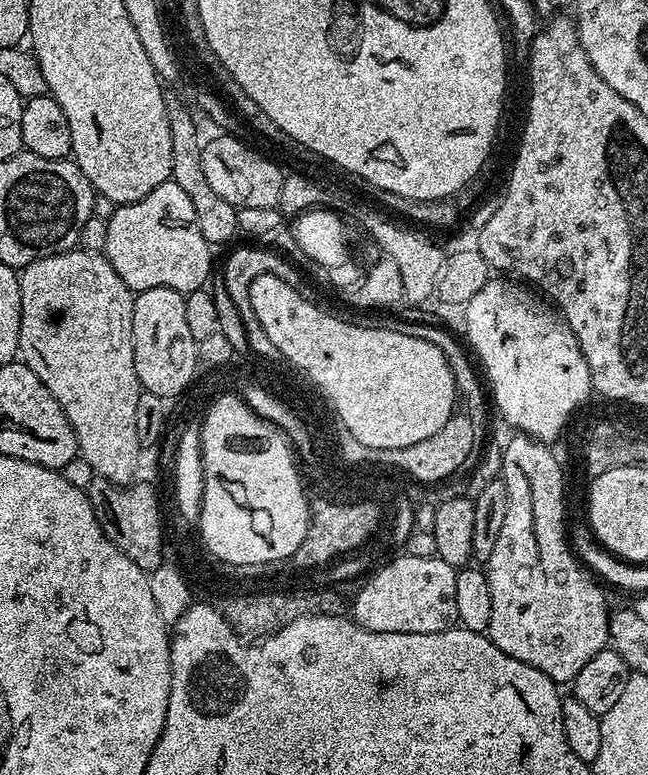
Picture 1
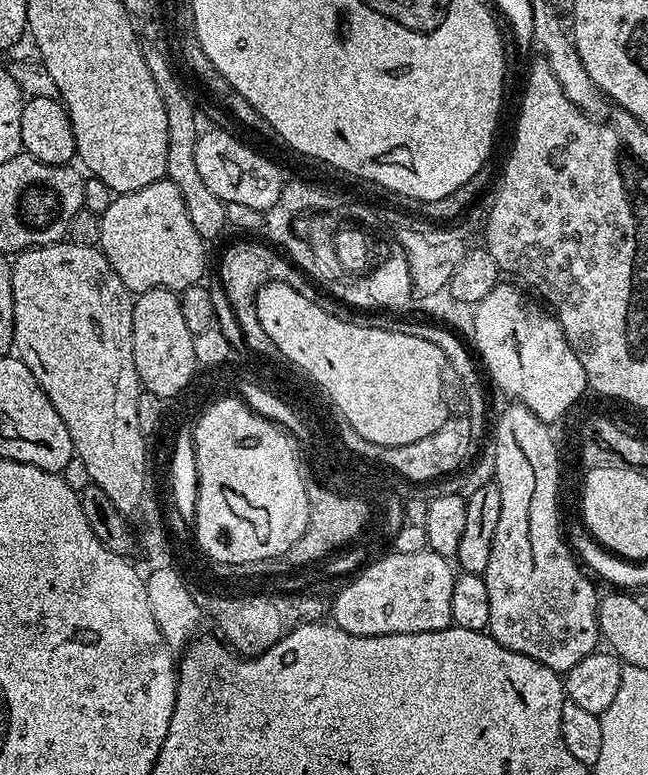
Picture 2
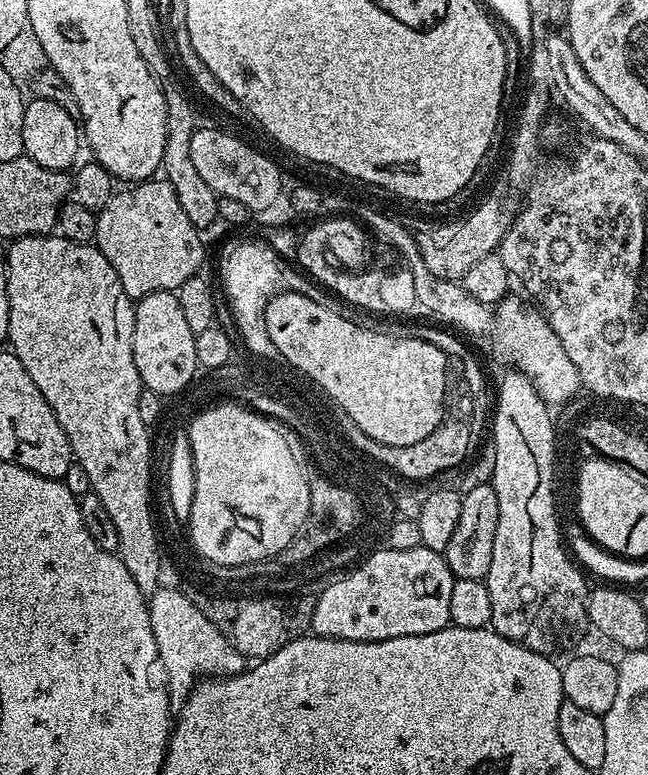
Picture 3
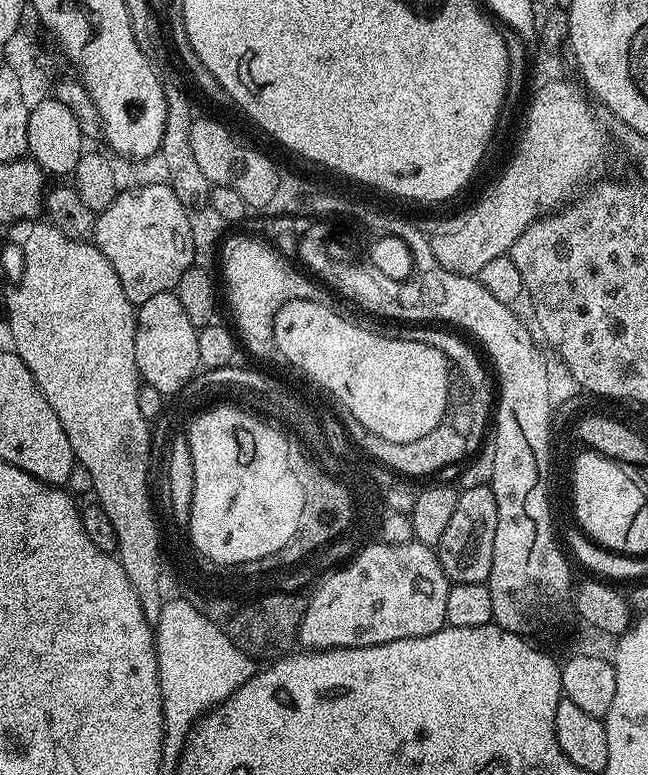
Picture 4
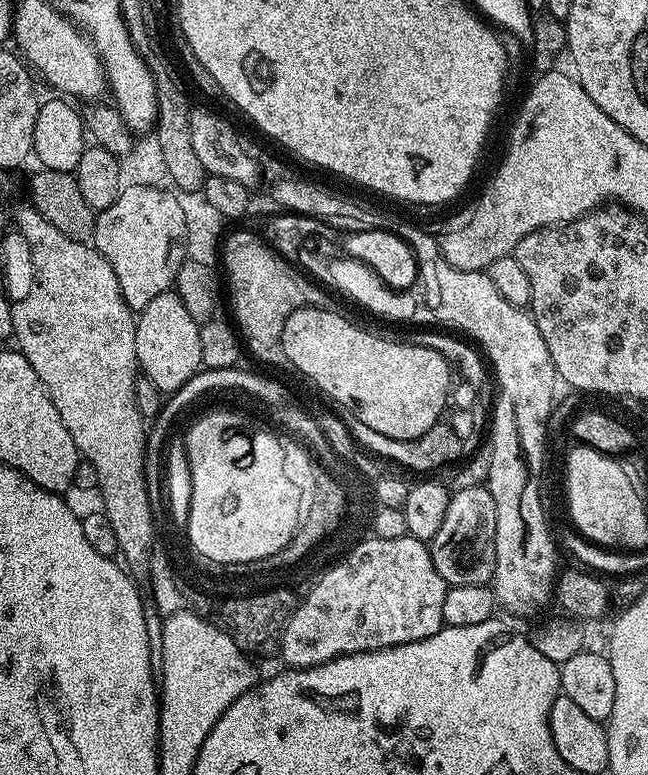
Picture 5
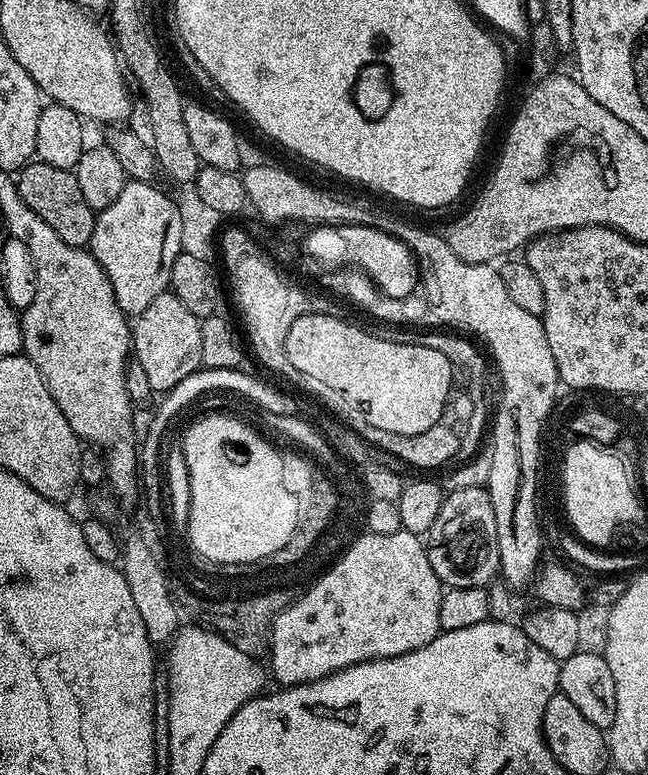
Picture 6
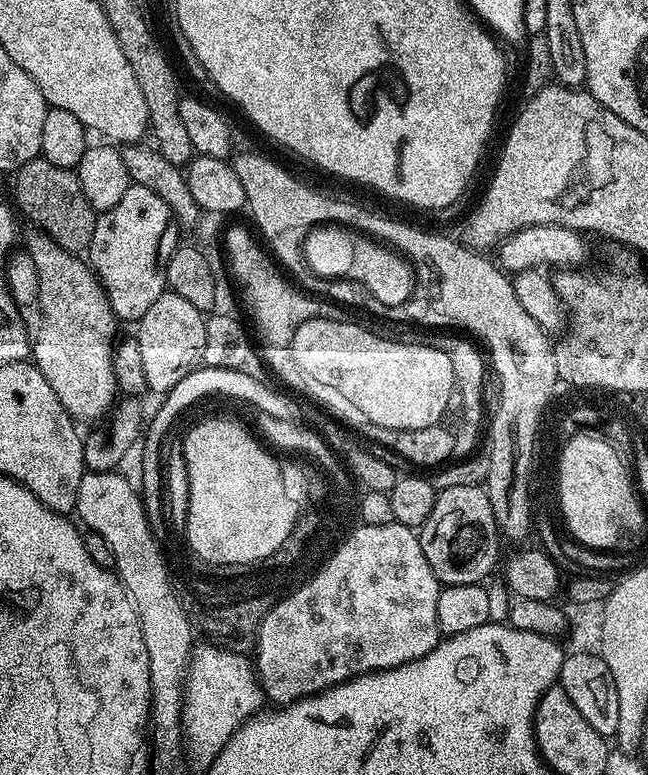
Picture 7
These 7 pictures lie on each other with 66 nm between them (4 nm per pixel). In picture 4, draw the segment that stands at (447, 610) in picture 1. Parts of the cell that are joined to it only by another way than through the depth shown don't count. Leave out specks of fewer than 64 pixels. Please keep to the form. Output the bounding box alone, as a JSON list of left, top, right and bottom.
[298,542,450,650]

